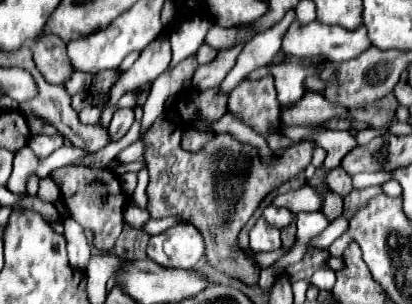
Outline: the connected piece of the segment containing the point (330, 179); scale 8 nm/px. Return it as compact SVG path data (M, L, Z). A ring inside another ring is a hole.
M337 166L337 168L333 168L333 170L327 172L327 176L325 176L325 186L327 186L331 192L339 194L339 196L347 196L347 194L353 190L351 176L349 176L341 166Z

